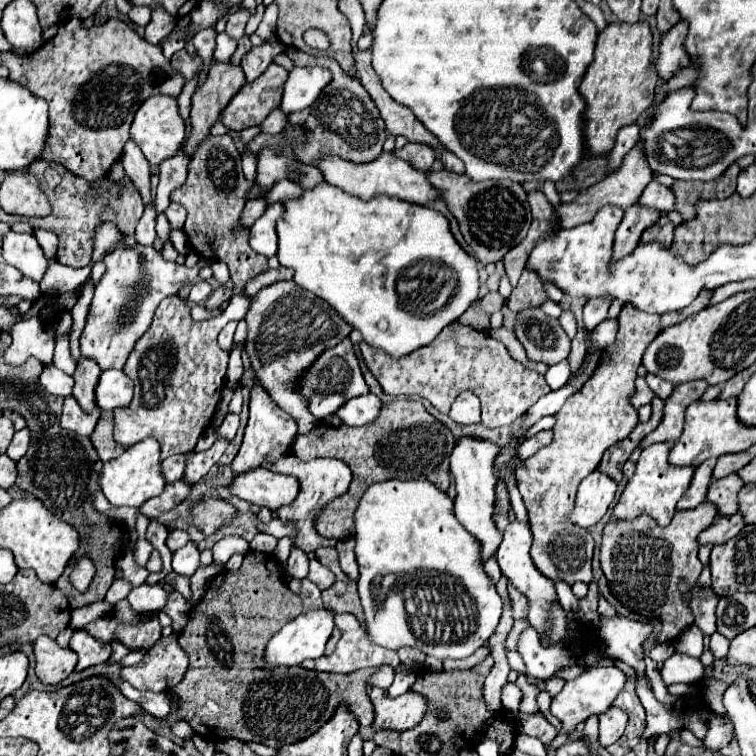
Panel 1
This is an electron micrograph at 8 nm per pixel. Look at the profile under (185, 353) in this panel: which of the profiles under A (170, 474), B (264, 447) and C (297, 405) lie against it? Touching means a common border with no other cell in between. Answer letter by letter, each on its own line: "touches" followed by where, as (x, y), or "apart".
A: touches (174, 454)
B: apart
C: touches (248, 307)

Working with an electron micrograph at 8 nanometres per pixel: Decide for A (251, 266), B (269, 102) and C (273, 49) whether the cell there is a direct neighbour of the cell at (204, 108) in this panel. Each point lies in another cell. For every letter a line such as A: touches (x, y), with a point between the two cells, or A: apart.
A: touches (198, 144)
B: touches (230, 100)
C: touches (243, 72)

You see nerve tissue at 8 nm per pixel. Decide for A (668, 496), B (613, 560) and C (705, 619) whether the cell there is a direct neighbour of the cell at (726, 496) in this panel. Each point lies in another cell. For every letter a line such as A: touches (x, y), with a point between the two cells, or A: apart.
A: apart
B: touches (714, 506)
C: apart

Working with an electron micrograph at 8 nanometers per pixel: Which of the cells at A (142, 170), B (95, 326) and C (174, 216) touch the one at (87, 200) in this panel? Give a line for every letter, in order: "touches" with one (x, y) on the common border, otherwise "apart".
A: touches (139, 192)
B: touches (95, 233)
C: apart

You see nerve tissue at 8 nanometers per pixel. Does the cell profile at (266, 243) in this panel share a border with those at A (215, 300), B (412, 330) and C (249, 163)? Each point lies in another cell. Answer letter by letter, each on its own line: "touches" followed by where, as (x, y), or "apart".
A: apart
B: touches (275, 227)
C: apart

